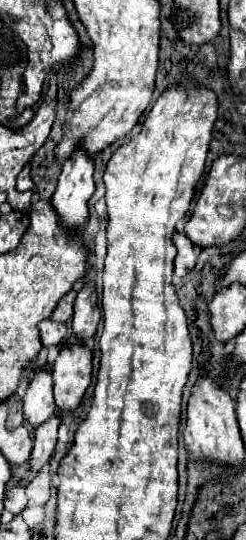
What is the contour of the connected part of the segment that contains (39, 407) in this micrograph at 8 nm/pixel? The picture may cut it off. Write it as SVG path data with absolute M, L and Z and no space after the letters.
M49 366L37 368L37 374L31 376L29 386L25 390L25 396L23 396L23 410L25 410L27 422L33 428L43 424L55 412L53 378L51 378Z

